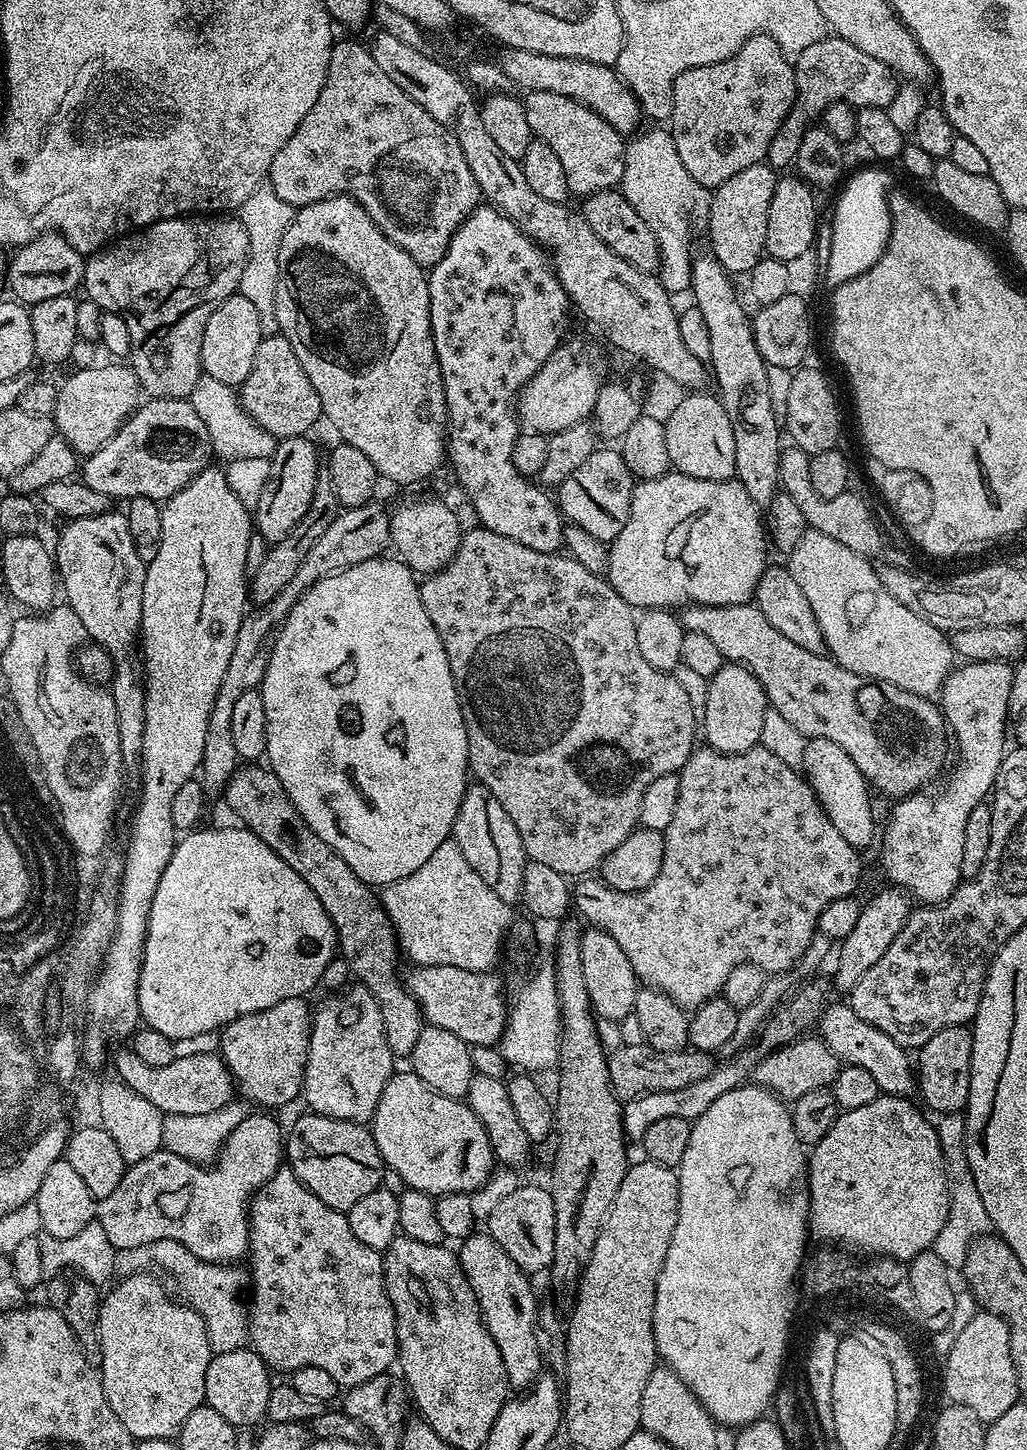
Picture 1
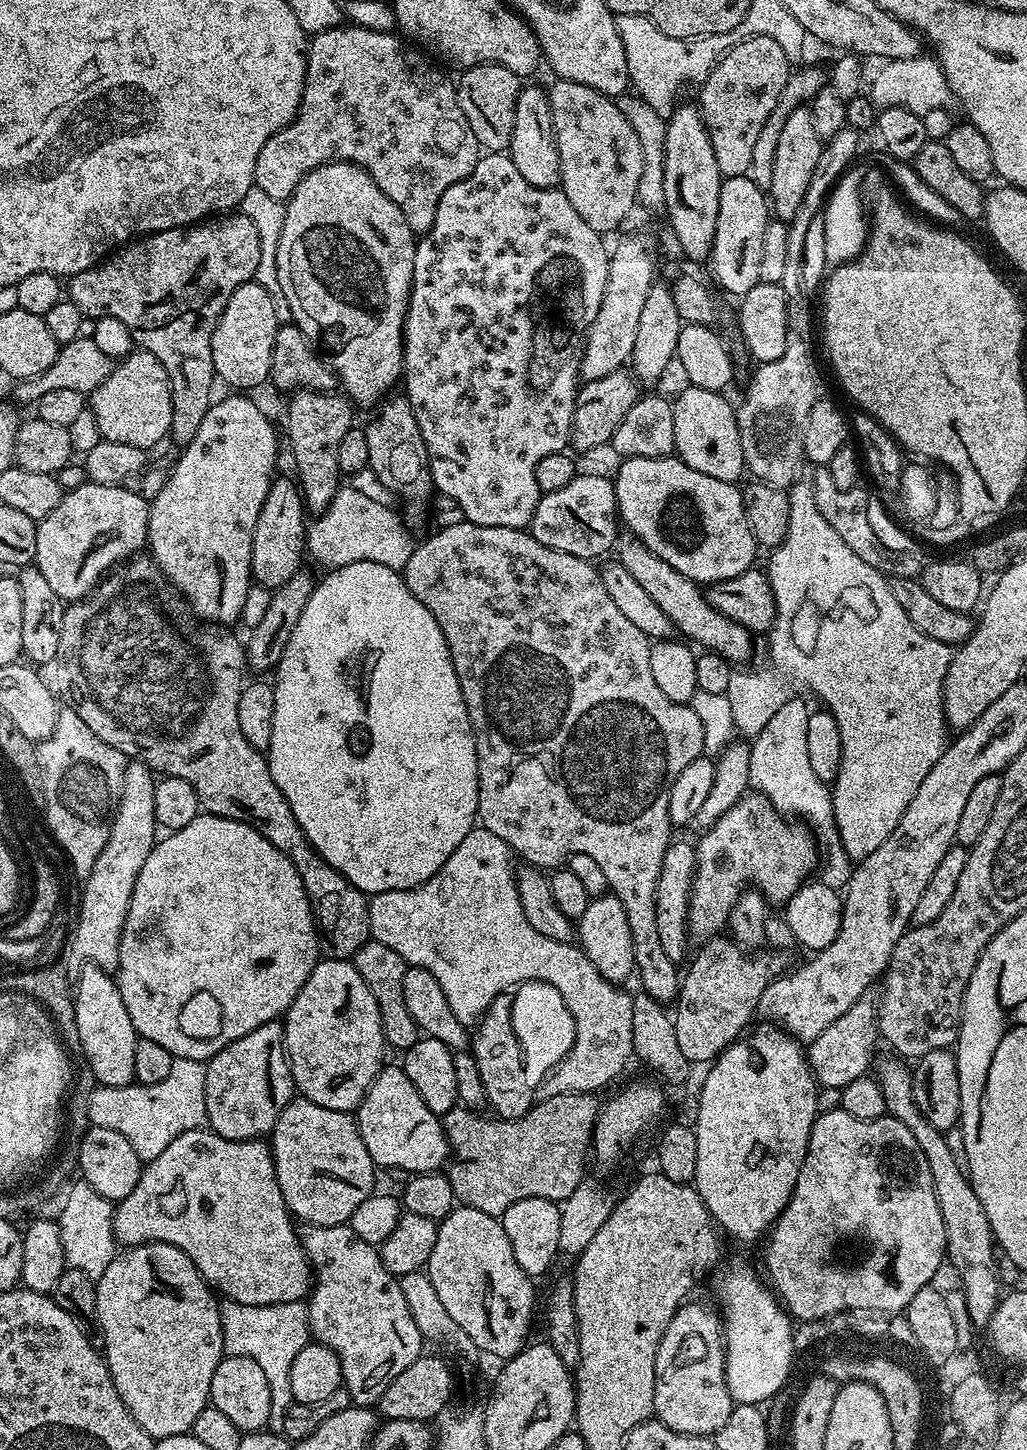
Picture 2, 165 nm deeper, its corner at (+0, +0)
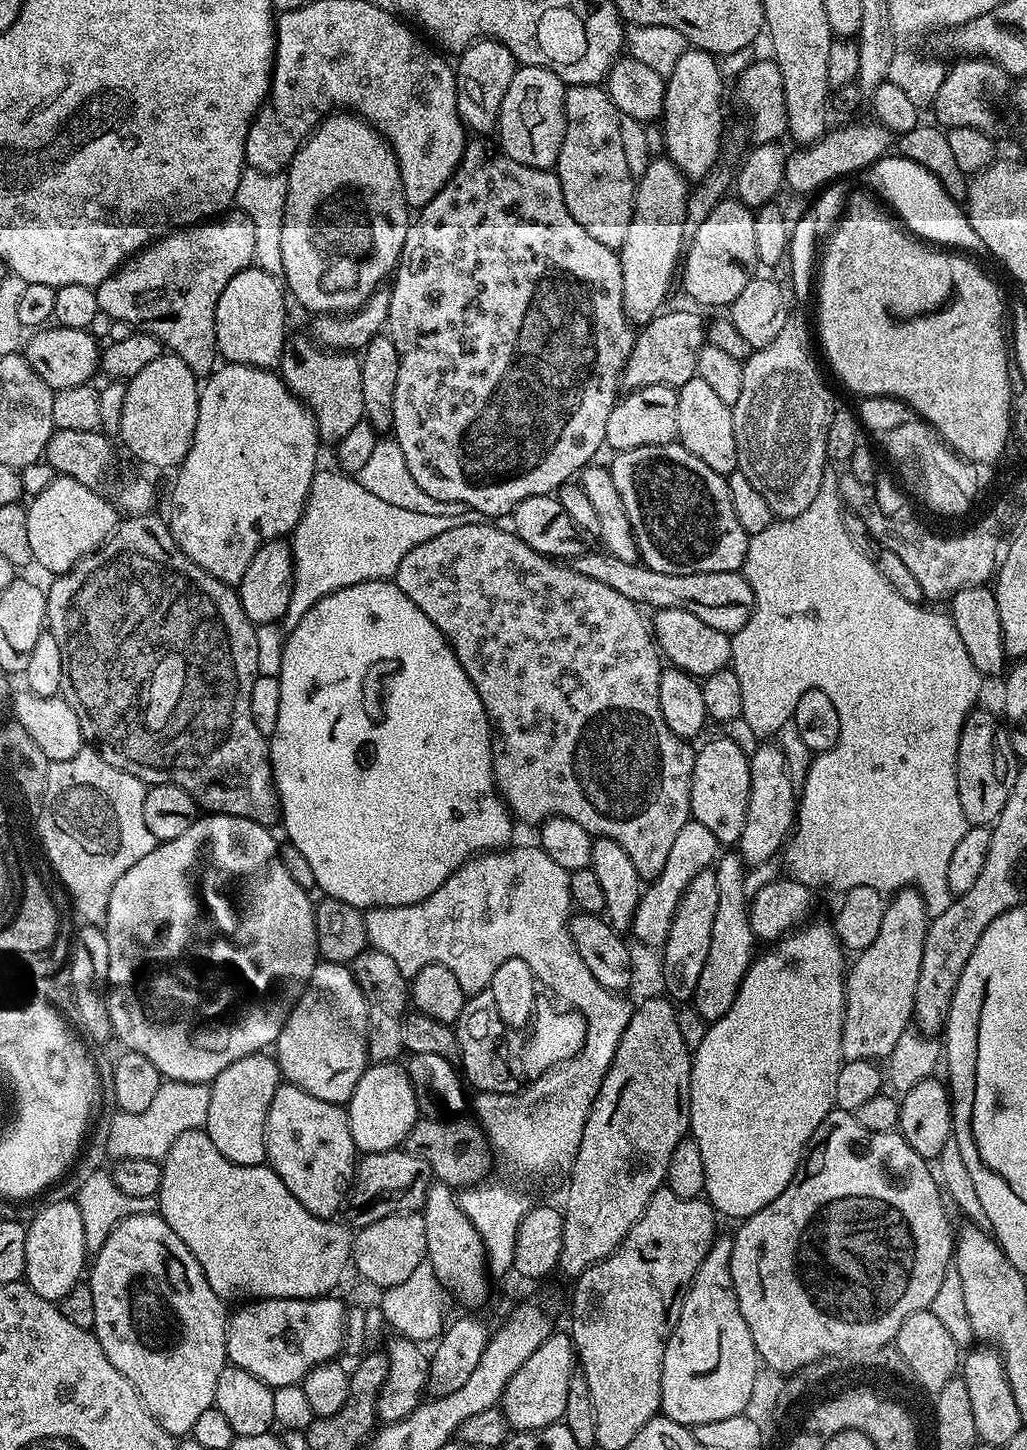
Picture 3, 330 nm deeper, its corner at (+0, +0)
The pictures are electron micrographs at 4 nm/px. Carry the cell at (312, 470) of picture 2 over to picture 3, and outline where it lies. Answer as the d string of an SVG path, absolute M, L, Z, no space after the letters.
M302 334L287 337L278 365L278 375L284 385L312 411L321 441L325 445L334 446L364 420L360 356L325 350L314 343L311 335L298 335Z

